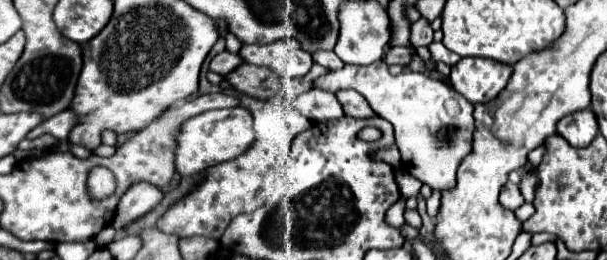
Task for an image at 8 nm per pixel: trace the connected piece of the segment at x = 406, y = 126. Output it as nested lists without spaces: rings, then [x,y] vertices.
[[[385,61],[365,67],[345,65],[339,71],[329,71],[319,77],[315,85],[333,93],[339,89],[359,91],[369,101],[371,109],[393,125],[403,165],[413,177],[435,191],[447,191],[457,185],[457,167],[471,151],[473,105],[451,85],[413,71],[403,71],[393,77]]]

